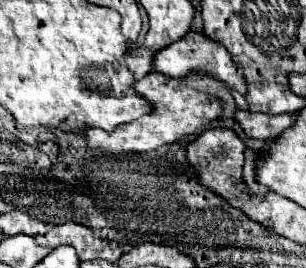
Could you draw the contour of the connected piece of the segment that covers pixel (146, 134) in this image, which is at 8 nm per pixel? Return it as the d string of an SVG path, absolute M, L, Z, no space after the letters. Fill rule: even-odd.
M152 72L152 74L144 76L142 80L138 80L134 84L134 88L144 98L148 98L150 102L156 104L154 114L138 118L130 124L120 124L114 132L104 132L104 130L86 130L86 132L82 132L84 140L92 148L102 148L102 150L112 152L112 154L146 152L146 150L160 148L164 144L174 144L174 142L178 142L186 136L192 136L192 134L200 134L210 126L210 122L222 118L222 100L220 98L198 92L198 90L186 86L184 82L180 82L176 78L170 78L170 76L164 76L160 72Z

